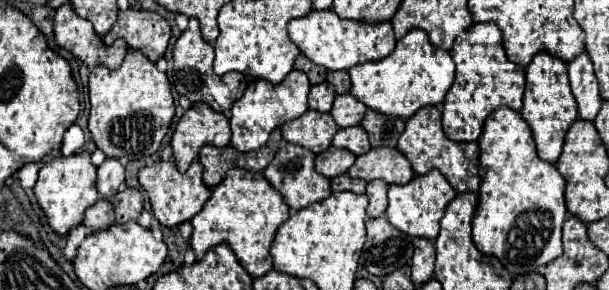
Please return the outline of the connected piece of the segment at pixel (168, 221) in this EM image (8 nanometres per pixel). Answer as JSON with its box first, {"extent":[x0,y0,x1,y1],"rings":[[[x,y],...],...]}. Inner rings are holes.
{"extent":[138,161,210,227],"rings":[[[156,161],[154,165],[146,165],[140,169],[138,181],[140,181],[142,189],[148,193],[152,211],[154,211],[156,219],[160,221],[160,225],[178,227],[178,225],[190,221],[204,207],[204,203],[210,199],[210,189],[202,181],[202,171],[204,169],[200,163],[192,163],[192,167],[182,175],[176,169],[174,161],[168,161],[168,163]]]}

